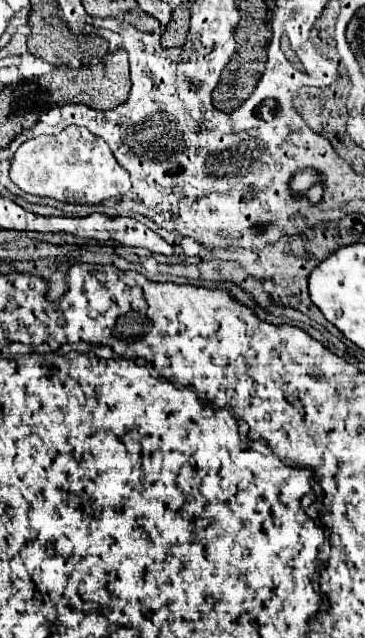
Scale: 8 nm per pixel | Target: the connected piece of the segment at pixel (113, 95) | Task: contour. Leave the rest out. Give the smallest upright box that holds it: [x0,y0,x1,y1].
[91,51,131,109]

